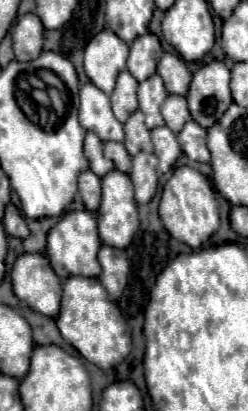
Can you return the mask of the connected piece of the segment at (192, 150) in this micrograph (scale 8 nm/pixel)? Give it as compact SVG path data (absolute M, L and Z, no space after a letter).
M194 120L186 122L184 128L176 134L184 154L196 162L210 162L210 152L206 146L206 130L200 128Z

